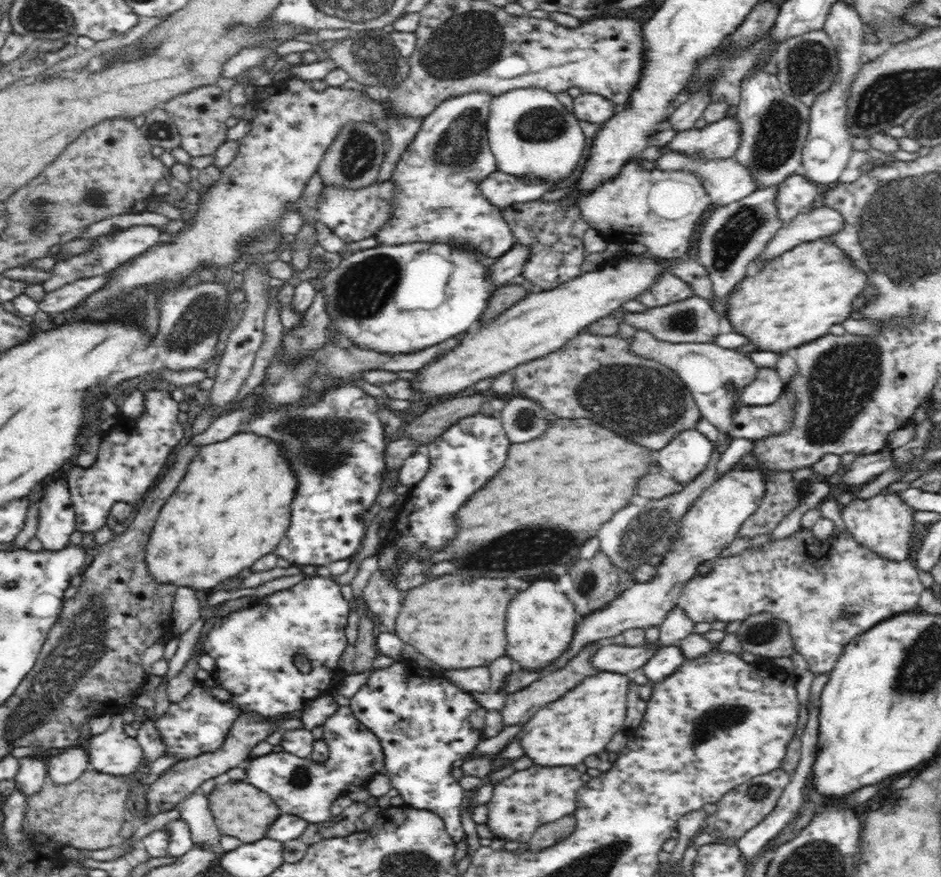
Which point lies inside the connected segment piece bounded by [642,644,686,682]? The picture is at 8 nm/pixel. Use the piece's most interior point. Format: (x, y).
(666, 661)

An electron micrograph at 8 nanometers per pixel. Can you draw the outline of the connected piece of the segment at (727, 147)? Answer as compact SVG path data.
M726 116L701 129L678 132L665 146L680 150L688 157L732 158L740 146L740 126L736 116Z

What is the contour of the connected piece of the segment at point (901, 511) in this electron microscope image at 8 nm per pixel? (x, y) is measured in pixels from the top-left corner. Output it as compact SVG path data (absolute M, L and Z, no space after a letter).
M885 490L874 494L868 500L859 498L851 500L842 508L841 518L845 523L845 529L857 544L886 561L900 562L910 558L909 542L913 535L913 528L916 526L916 521L911 514L914 510L899 497L898 493L891 494Z

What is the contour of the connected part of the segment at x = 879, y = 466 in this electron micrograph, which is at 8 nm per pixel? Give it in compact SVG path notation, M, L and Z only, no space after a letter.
M886 446L876 454L858 455L850 464L842 481L845 485L860 486L870 478L876 478L887 472L895 462L893 450Z

